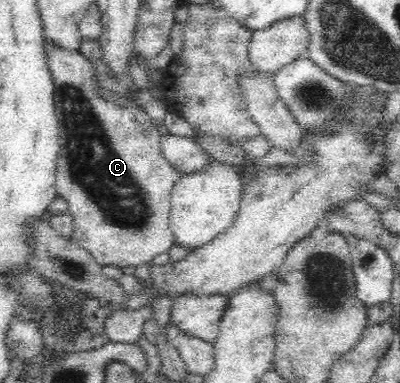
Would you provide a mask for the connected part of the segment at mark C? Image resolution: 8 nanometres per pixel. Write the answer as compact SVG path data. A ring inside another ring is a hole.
M46 35L43 37L43 50L47 66L54 84L55 111L58 116L58 131L61 139L61 146L58 149L57 174L55 175L55 188L57 195L62 197L68 205L68 212L73 217L71 241L76 243L82 250L85 250L100 265L116 265L130 271L140 265L150 265L153 259L159 254L166 254L172 246L176 245L174 233L169 223L171 209L171 191L174 182L178 179L179 171L174 169L159 146L160 131L156 128L155 122L140 107L130 102L126 107L118 105L116 101L110 101L98 94L98 85L95 79L95 63L88 61L79 50L68 50L65 47L53 43Z

